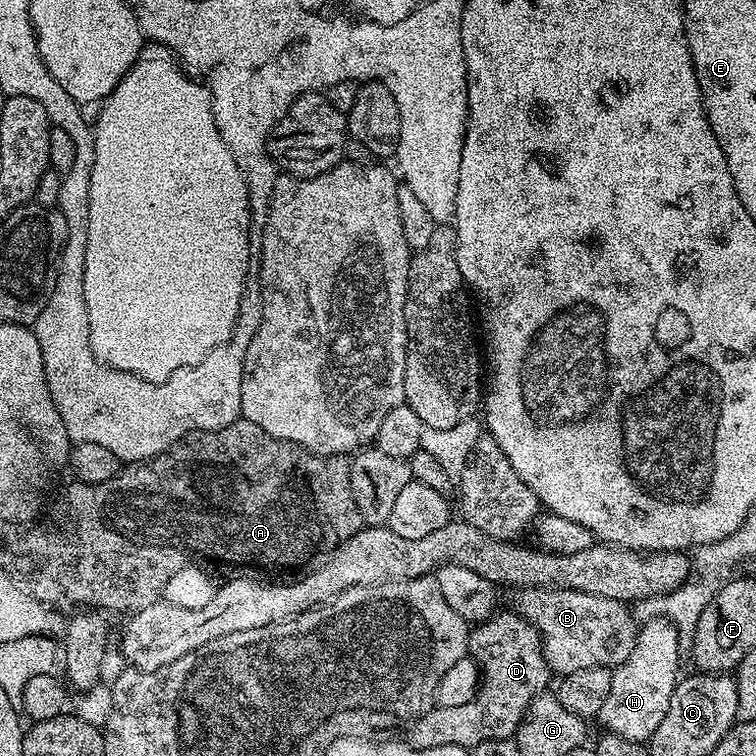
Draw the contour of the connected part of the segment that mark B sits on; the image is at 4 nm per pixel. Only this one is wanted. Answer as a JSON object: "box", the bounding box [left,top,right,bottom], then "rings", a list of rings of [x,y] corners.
{"box":[518,587,638,674],"rings":[[[553,587],[545,596],[532,594],[518,609],[539,633],[540,647],[549,669],[556,674],[567,674],[587,668],[611,668],[624,664],[634,650],[638,620],[628,613],[629,605],[623,600],[602,598],[579,592],[573,588]]]}

